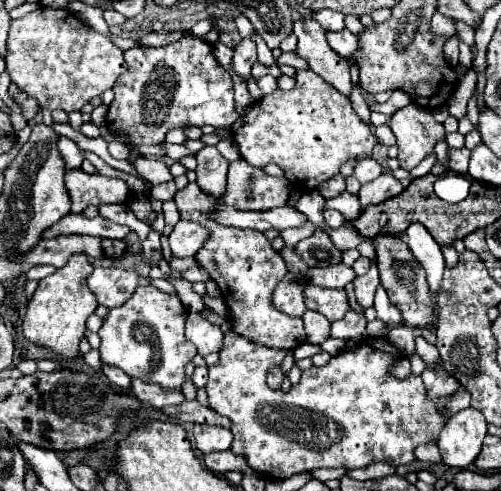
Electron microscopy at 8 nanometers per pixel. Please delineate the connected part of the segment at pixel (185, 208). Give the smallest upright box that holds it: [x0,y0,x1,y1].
[174,182,304,348]

